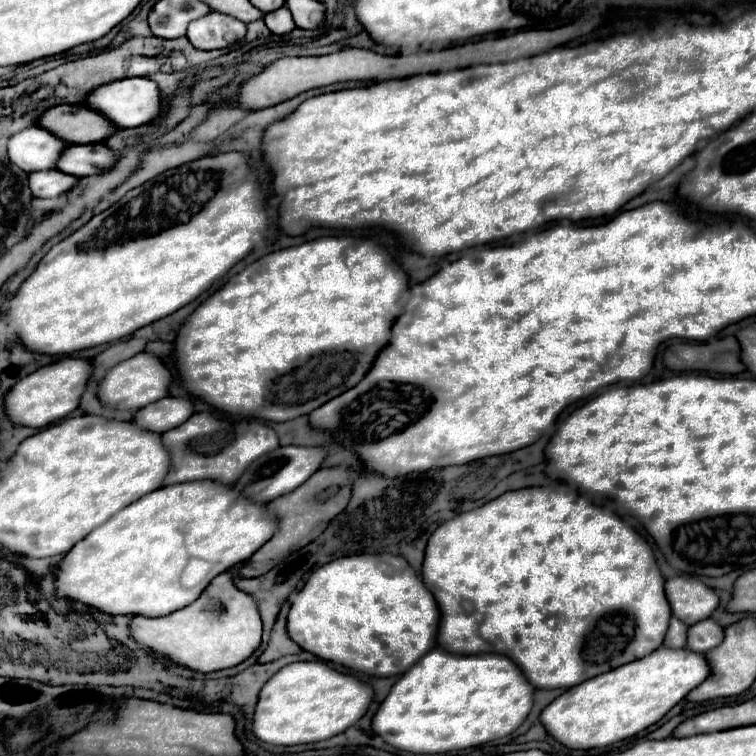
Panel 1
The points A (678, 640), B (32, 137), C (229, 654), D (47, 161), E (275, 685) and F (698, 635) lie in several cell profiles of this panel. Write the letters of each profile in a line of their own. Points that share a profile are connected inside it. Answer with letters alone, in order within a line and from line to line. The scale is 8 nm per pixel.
A
B D
C
E
F

